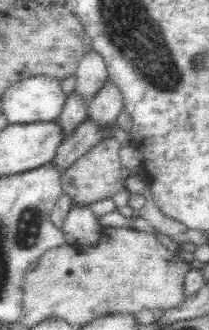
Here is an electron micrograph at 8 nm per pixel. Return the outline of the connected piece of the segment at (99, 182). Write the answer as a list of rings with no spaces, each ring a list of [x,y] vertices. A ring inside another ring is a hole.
[[[109,138],[82,155],[75,163],[72,163],[72,167],[68,167],[62,174],[61,186],[63,191],[72,197],[75,203],[88,205],[118,193],[127,176],[119,157],[121,148],[122,144],[118,143],[115,138]]]

